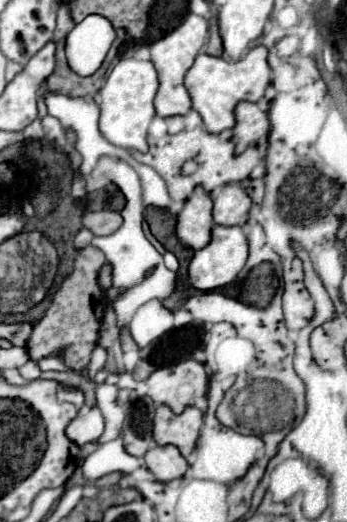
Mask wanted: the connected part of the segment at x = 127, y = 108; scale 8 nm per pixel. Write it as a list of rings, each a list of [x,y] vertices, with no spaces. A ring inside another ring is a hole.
[[[127,57],[121,59],[111,71],[111,75],[107,77],[105,87],[99,93],[99,107],[101,107],[99,129],[103,137],[117,147],[135,149],[135,151],[145,153],[148,129],[155,117],[155,107],[153,107],[155,93],[157,93],[157,73],[155,73],[153,63],[139,61],[139,59],[127,59]]]

